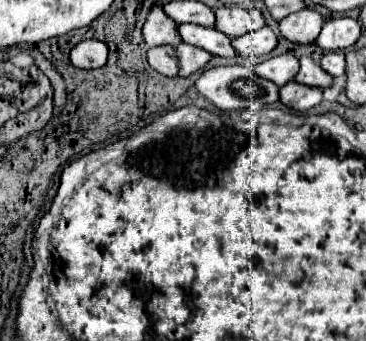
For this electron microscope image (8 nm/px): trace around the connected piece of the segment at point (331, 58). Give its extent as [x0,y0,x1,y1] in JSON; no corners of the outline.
[320,53,346,77]

